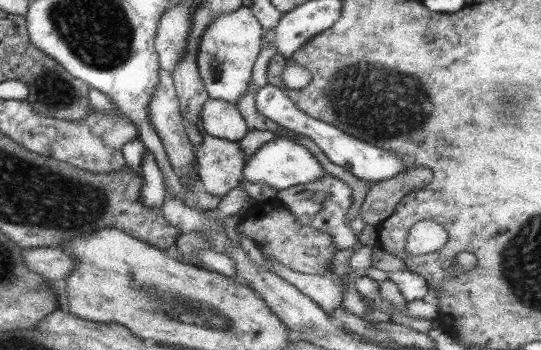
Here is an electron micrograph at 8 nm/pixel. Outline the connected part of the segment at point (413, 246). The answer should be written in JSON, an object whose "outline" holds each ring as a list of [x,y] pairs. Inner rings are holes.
{"outline":[[[420,220],[409,229],[404,251],[414,256],[431,254],[438,251],[446,240],[446,233],[440,225],[430,220]]]}

